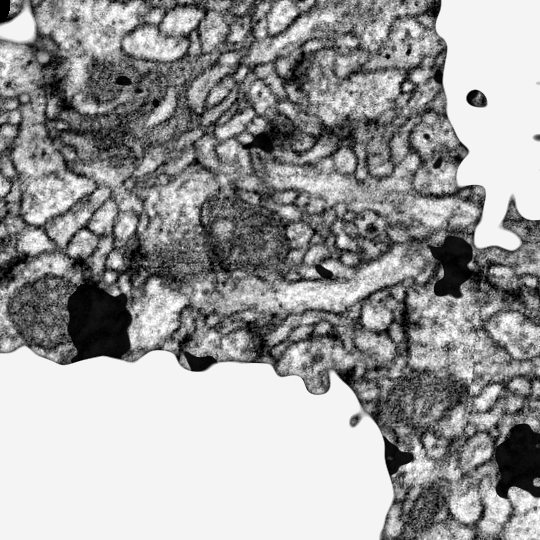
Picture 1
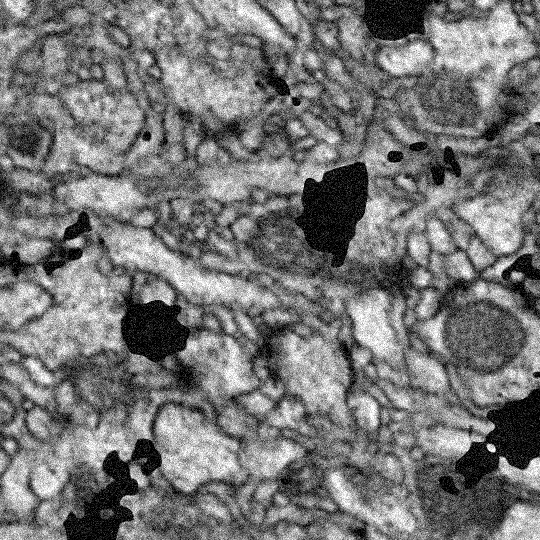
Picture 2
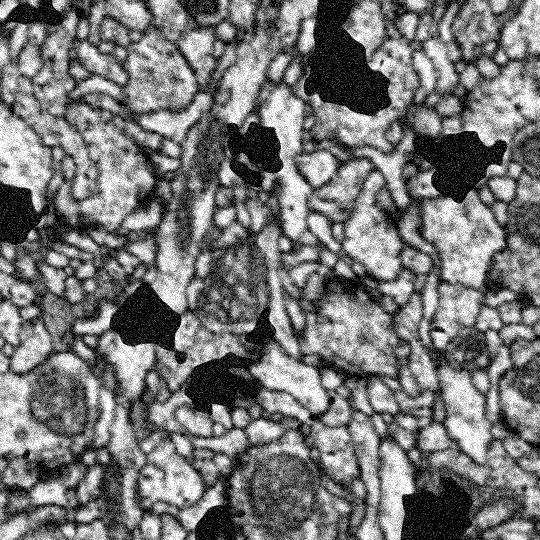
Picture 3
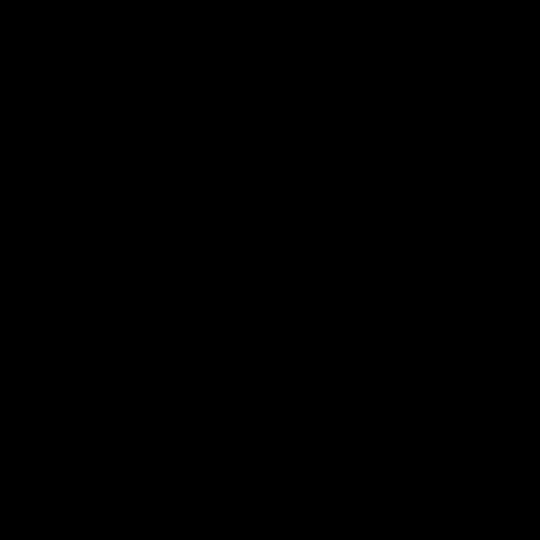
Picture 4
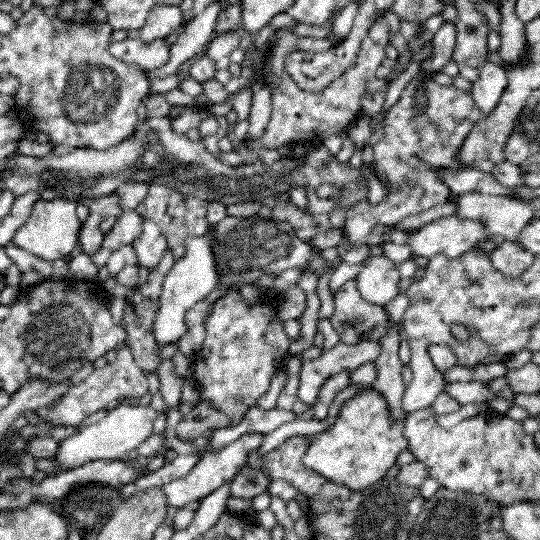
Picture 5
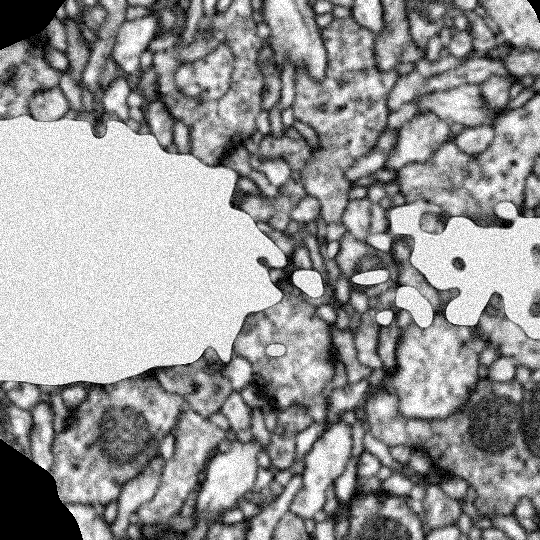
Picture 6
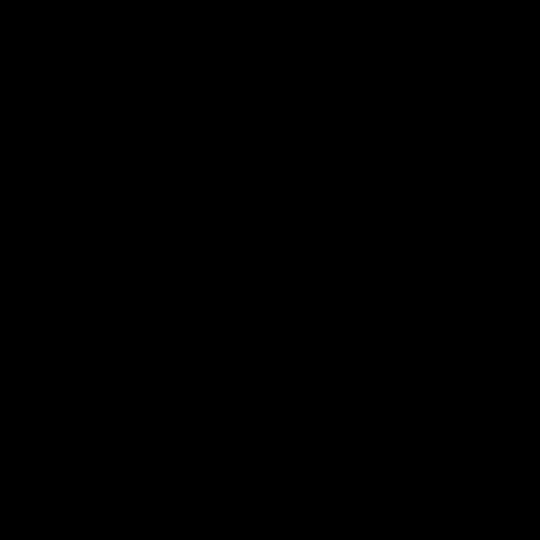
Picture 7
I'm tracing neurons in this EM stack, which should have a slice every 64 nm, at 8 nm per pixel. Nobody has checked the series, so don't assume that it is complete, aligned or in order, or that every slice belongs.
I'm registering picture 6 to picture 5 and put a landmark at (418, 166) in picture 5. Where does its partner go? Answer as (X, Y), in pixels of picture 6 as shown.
(343, 105)

